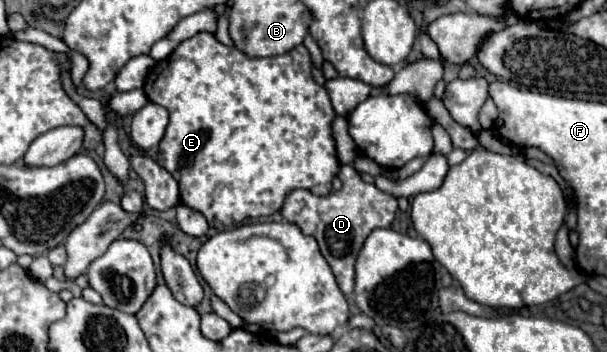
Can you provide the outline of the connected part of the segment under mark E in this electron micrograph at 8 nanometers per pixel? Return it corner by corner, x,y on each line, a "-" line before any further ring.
197,32
197,36
191,36
189,40
183,40
173,54
167,60
161,60
155,64
155,68
149,72
147,82
143,86
147,98
159,106
165,106
165,110
169,112
169,128
159,144
159,158
157,164
161,164
161,168
165,168
179,184
179,200
181,204
199,210
211,228
223,230
223,226
235,226
241,224
247,218
259,218
259,216
271,216
275,212
279,212
285,204
285,196
297,188
305,188
309,192
313,192
315,196
329,196
329,192
333,192
331,188
331,180
333,176
337,176
339,172
339,160
337,160
337,152
335,152
335,140
331,134
331,124
335,120
335,112
329,100
329,94
325,92
323,86
319,86
313,80
311,74
311,58
309,52
303,44
299,44
297,48
293,48
291,52
283,54
283,56
273,56
273,58
247,58
243,52
239,52
233,46
225,46
221,44
211,32

